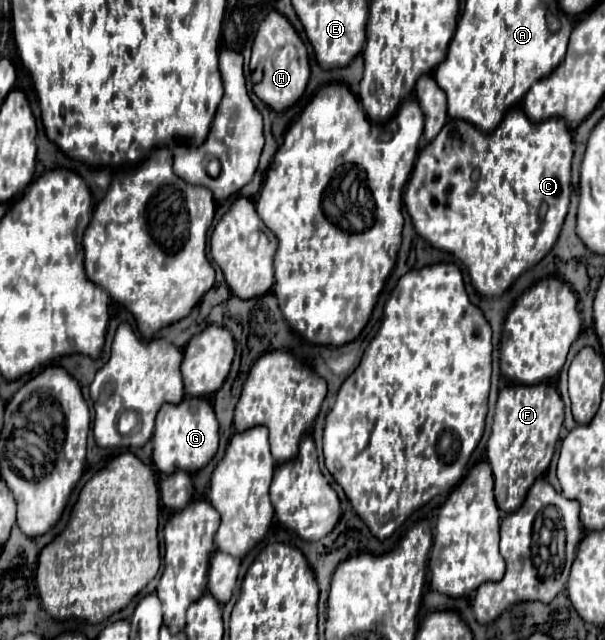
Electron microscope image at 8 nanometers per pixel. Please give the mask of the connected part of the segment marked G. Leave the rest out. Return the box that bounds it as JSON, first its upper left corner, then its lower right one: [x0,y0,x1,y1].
[154,397,218,475]

